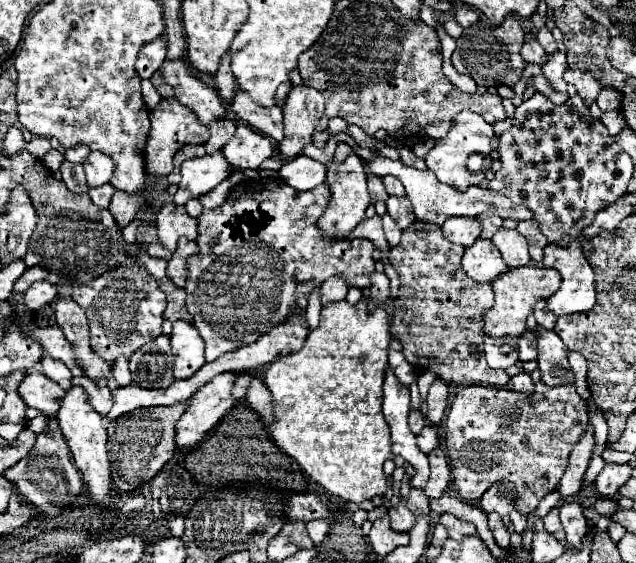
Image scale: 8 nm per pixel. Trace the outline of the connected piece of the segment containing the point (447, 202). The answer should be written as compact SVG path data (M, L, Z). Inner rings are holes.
M379 152L375 156L373 162L367 162L367 166L373 170L373 174L377 176L395 176L403 182L405 186L405 192L407 192L407 198L411 200L413 204L413 212L417 216L417 220L421 222L427 222L427 224L437 224L441 226L447 218L451 216L479 216L483 212L491 212L491 214L497 214L501 218L517 218L517 220L529 220L533 218L531 210L525 208L525 206L517 206L513 204L505 194L501 192L493 192L489 188L481 188L481 186L471 186L467 192L461 192L461 190L453 190L453 186L445 186L443 182L439 182L435 178L433 172L429 170L415 170L415 168L409 168L405 166L401 160L389 160L389 158L381 158Z

